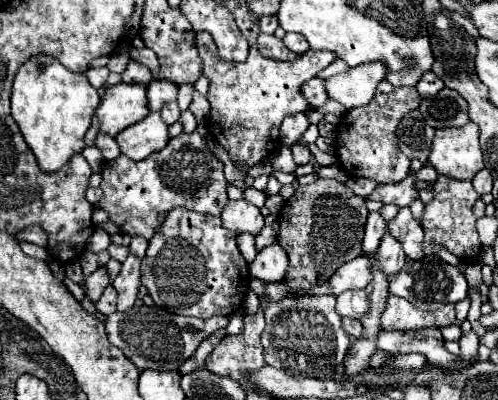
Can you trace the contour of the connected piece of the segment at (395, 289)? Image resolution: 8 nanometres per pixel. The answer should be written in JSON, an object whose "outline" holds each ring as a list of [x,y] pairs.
{"outline":[[[425,257],[421,261],[407,261],[405,267],[401,269],[401,273],[391,277],[389,293],[407,299],[411,305],[415,305],[419,309],[435,311],[439,305],[463,301],[467,297],[467,281],[465,281],[463,273],[459,273],[457,267],[445,263],[439,257]]]}

